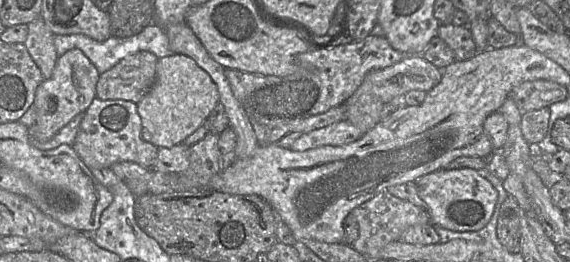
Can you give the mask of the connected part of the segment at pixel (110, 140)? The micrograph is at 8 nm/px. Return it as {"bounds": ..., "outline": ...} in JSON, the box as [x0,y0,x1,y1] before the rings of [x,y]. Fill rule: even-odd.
{"bounds":[72,97,158,171],"outline":[[[97,97],[84,112],[72,147],[91,171],[109,168],[112,164],[123,161],[151,169],[158,153],[156,146],[142,138],[142,120],[137,104],[125,100],[100,100]]]}

